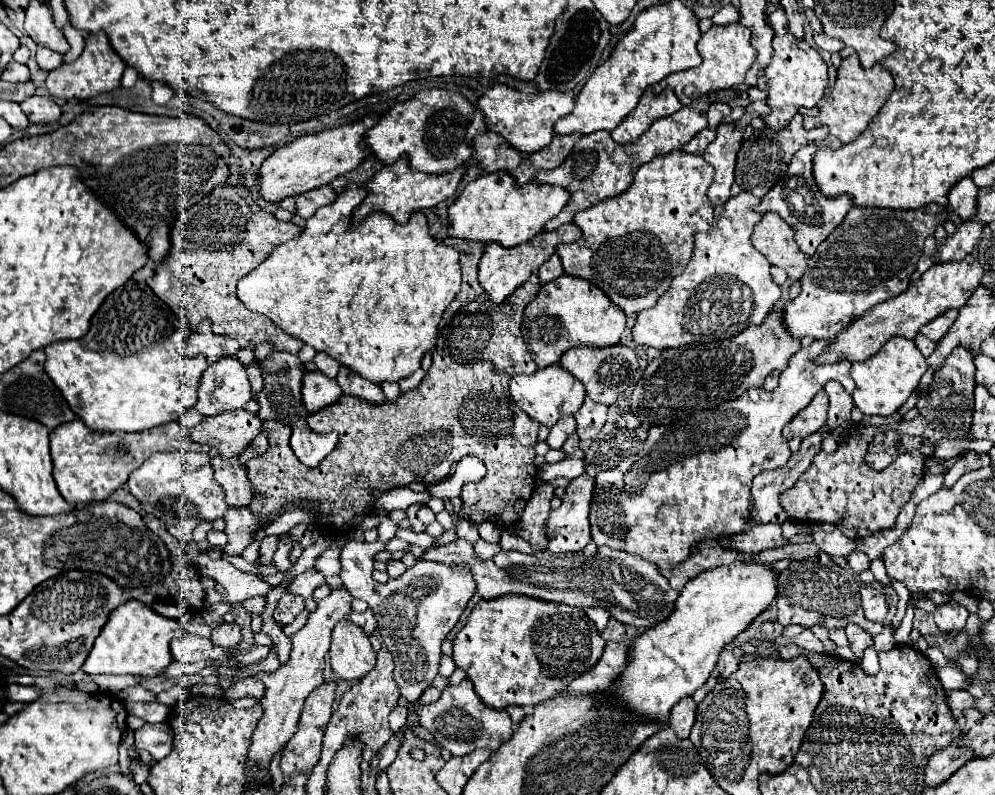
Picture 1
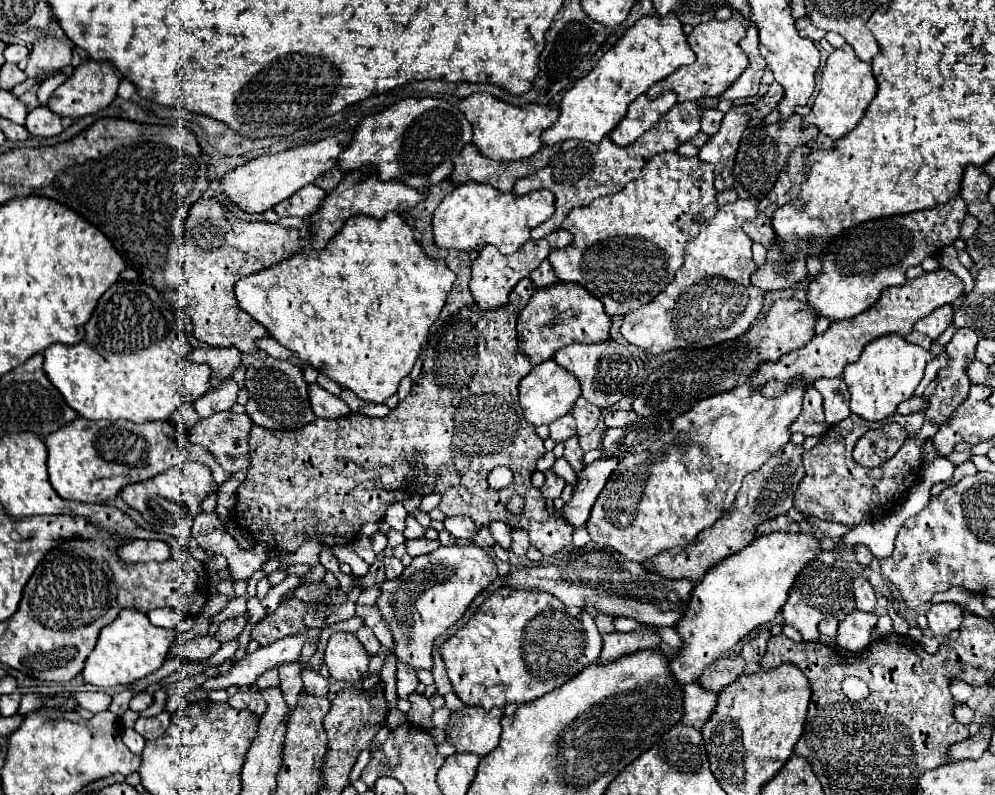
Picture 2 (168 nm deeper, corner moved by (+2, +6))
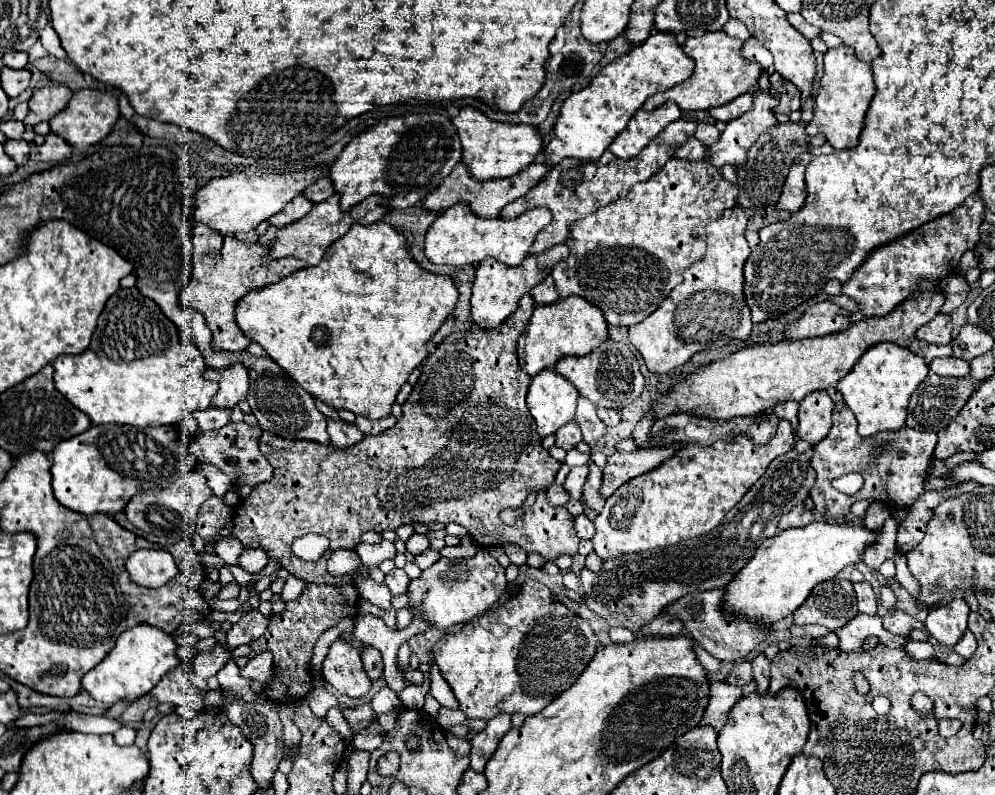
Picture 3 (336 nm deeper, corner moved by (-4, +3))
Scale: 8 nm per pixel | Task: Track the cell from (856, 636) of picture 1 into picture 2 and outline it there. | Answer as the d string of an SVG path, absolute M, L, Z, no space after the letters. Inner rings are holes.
M853 611L839 623L835 641L839 647L845 647L853 653L863 651L872 641L873 629L876 624L877 615L875 613Z

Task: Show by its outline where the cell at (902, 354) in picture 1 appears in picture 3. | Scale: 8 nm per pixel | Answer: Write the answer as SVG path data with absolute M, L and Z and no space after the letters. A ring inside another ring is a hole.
M883 342L871 346L835 388L843 394L845 404L855 414L859 422L859 434L871 436L883 430L897 430L905 424L909 398L927 378L927 372L927 362L923 362L923 358L917 354L911 354L909 348L897 346L893 342Z

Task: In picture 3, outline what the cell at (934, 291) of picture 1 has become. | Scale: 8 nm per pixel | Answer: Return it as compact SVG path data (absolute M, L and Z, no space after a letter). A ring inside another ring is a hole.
M919 292L907 298L907 302L901 302L891 314L865 318L861 322L849 324L847 330L835 334L793 342L783 340L777 344L759 344L737 350L725 360L715 360L709 366L691 372L689 378L675 386L667 396L663 396L651 412L655 416L691 412L717 420L731 420L735 416L753 416L785 400L801 402L815 390L837 386L837 382L855 366L855 362L869 346L875 346L879 342L909 346L915 340L917 328L931 322L941 312L945 300L947 296L943 292Z

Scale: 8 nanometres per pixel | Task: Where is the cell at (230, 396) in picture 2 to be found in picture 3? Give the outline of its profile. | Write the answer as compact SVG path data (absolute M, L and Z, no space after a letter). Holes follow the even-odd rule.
M209 406L209 410L195 410L193 416L201 430L217 430L217 428L229 424L231 410L219 410L219 408Z

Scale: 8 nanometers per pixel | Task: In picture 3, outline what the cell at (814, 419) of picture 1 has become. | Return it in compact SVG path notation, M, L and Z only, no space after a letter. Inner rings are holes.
M811 392L799 402L799 426L797 438L809 444L819 444L831 430L833 420L833 400L827 392Z

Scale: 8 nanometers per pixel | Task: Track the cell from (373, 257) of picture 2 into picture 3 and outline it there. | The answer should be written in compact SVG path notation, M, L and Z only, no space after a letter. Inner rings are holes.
M375 222L375 224L369 224L369 226L363 226L363 224L355 224L351 226L351 230L339 238L333 246L329 246L329 250L325 252L325 258L321 260L319 266L307 266L283 280L279 280L277 284L271 284L271 286L265 286L265 288L259 288L259 290L249 290L237 304L237 310L235 310L235 320L239 324L239 328L253 340L253 342L259 342L267 354L295 380L299 382L309 394L313 394L315 398L331 404L333 408L347 408L351 410L353 414L361 414L365 418L387 418L391 414L391 406L395 402L395 396L399 392L399 388L407 382L409 374L413 372L415 366L419 366L425 358L427 358L427 340L441 328L441 324L447 320L447 316L453 312L455 308L455 302L457 302L457 286L455 282L449 278L449 276L443 276L443 274L431 274L427 270L423 270L415 260L413 256L409 254L407 250L407 240L405 236L391 228L391 224L385 224L385 222Z

